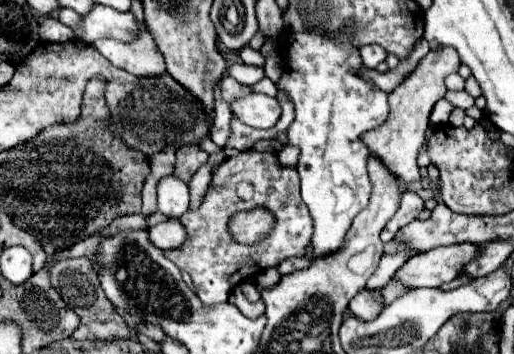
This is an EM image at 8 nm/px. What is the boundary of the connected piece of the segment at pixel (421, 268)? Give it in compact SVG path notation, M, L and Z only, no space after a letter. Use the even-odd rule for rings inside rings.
M472 243L438 247L408 259L392 279L402 283L406 289L440 287L458 277L462 267L474 259L474 255L478 255L478 245Z

